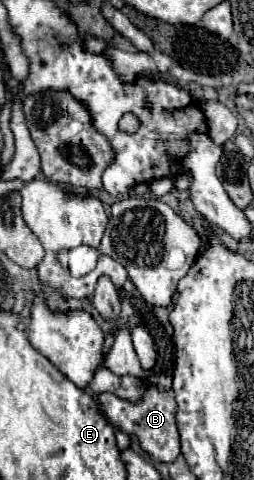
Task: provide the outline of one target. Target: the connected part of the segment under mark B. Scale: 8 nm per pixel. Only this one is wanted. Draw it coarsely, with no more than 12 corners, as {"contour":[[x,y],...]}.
{"contour":[[148,387],[140,403],[96,397],[108,421],[154,461],[180,455],[178,403]]}

